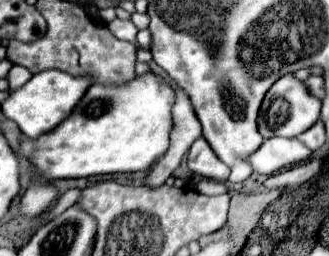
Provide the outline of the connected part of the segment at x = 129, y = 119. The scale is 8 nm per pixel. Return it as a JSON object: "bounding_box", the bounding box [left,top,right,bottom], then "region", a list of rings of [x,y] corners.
{"bounding_box":[19,72,175,182],"region":[[[153,72],[143,74],[123,86],[89,86],[85,96],[79,100],[69,118],[65,118],[55,130],[41,134],[31,140],[27,136],[19,138],[19,154],[33,164],[33,170],[47,182],[63,178],[89,178],[99,174],[117,174],[117,172],[137,172],[147,170],[161,154],[169,148],[169,130],[171,130],[171,106],[175,94],[173,90]]]}

